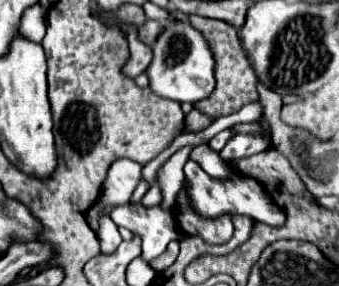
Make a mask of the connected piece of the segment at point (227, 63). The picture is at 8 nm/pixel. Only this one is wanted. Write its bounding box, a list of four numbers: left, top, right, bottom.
[189,16,257,118]

